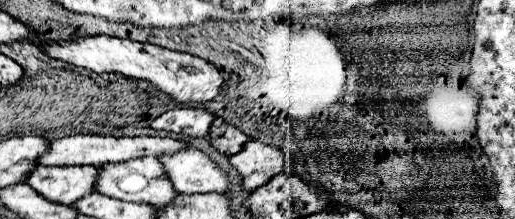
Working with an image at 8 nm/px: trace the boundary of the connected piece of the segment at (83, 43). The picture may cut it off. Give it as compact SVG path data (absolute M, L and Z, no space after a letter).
M93 36L81 38L73 42L47 42L45 52L51 58L61 58L69 64L83 66L93 72L117 72L131 78L141 78L155 84L159 90L169 94L179 104L191 102L207 102L219 96L223 86L221 72L207 60L185 54L185 52L171 52L153 44L141 44L135 40L121 40L113 36Z

